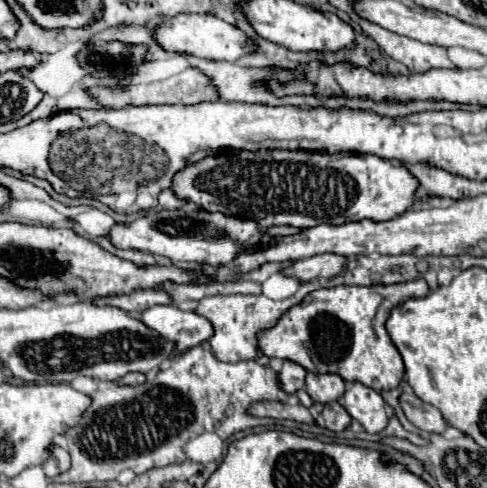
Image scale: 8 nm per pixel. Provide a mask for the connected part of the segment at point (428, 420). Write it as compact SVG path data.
M405 390L399 396L399 402L401 402L401 408L403 408L403 412L405 412L405 416L407 416L407 420L411 424L415 424L417 428L421 428L425 432L443 434L443 430L445 430L447 424L445 424L441 412L435 406L423 402L411 390Z

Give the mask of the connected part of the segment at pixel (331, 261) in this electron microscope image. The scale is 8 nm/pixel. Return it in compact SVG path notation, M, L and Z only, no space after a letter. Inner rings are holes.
M317 254L311 258L303 258L293 262L289 268L283 270L285 276L295 278L299 282L311 282L319 278L333 278L345 270L345 258L337 254Z

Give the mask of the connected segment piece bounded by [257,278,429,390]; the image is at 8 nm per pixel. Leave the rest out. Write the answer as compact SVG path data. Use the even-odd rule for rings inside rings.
M423 278L389 286L335 286L315 290L301 304L289 308L273 328L259 334L259 350L267 358L299 362L309 372L339 374L347 382L359 382L373 390L391 390L401 384L405 370L401 354L385 330L385 320L397 304L427 294L429 286Z

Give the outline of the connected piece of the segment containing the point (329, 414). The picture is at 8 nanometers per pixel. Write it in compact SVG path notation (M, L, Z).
M331 402L323 408L321 412L323 420L325 420L325 426L331 430L331 432L341 432L345 430L349 424L351 424L351 416L347 414L347 410L339 404L339 402Z

